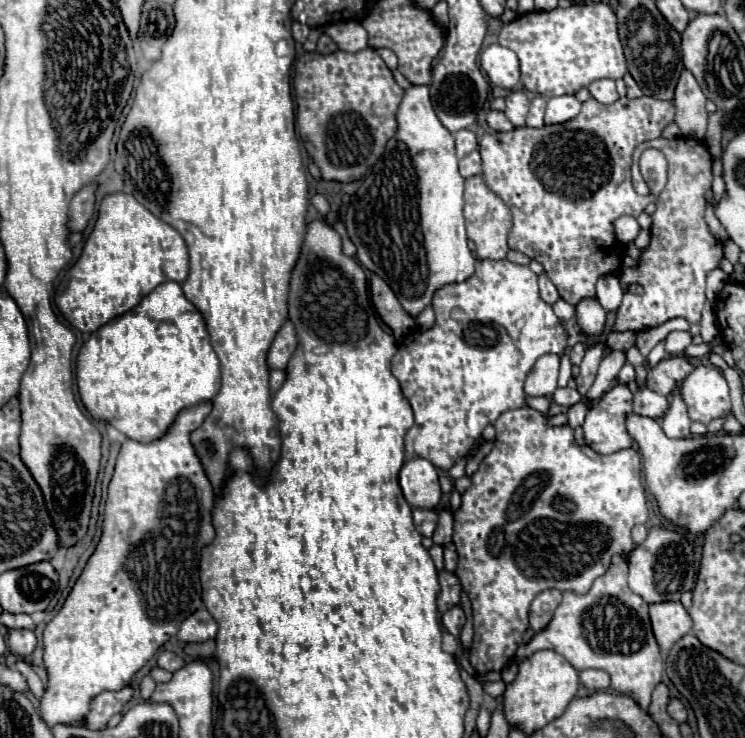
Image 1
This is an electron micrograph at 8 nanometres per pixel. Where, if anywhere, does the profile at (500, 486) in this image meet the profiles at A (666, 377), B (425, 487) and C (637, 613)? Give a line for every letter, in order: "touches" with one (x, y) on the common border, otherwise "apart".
A: apart
B: apart
C: touches (596, 578)

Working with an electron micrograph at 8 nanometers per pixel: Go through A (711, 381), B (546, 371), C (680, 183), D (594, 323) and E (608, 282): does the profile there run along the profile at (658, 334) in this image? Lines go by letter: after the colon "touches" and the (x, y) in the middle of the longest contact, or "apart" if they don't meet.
A: apart
B: apart
C: touches (664, 322)
D: apart
E: apart

